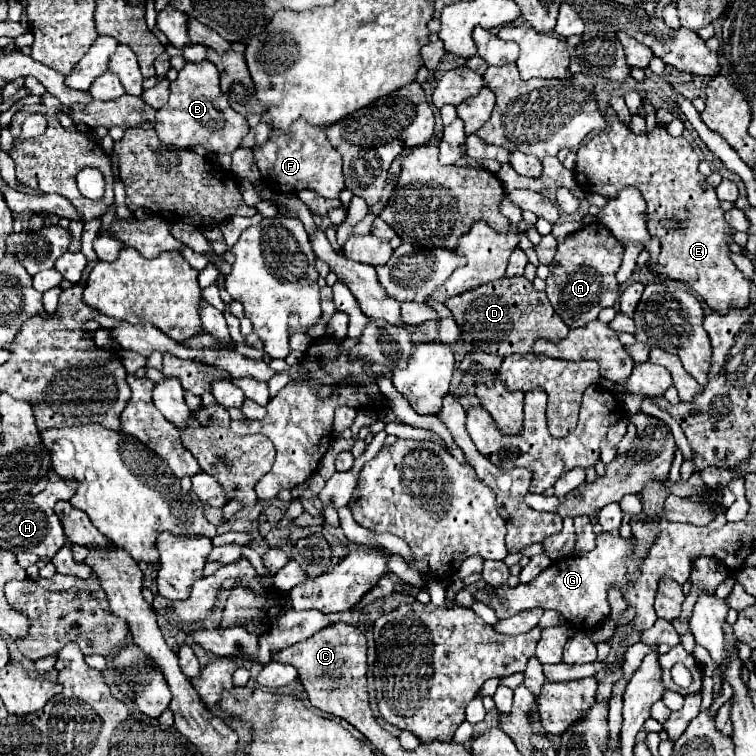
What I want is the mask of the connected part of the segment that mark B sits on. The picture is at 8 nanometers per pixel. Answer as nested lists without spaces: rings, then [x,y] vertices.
[[[207,60],[203,62],[187,62],[175,82],[171,82],[169,102],[157,110],[155,116],[155,132],[163,144],[171,144],[177,148],[193,148],[203,146],[213,154],[233,154],[239,148],[241,138],[249,132],[249,124],[245,116],[237,114],[225,94],[219,90],[219,72]]]

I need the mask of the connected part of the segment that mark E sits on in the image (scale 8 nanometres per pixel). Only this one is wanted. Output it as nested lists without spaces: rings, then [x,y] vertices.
[[[611,106],[605,114],[611,118],[611,128],[577,150],[575,180],[581,190],[617,198],[623,188],[637,188],[647,202],[647,230],[661,242],[657,272],[685,282],[717,314],[749,306],[749,282],[731,260],[729,236],[735,230],[725,220],[715,188],[703,186],[705,176],[697,170],[699,156],[693,146],[685,138],[669,136],[663,124],[657,124],[653,132],[633,134]]]

